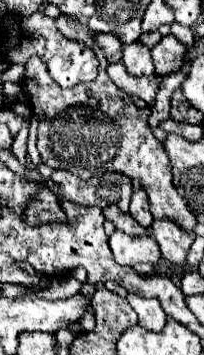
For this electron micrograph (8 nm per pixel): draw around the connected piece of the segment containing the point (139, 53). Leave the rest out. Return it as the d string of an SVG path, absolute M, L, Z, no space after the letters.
M139 41L131 43L131 45L123 45L123 63L127 67L127 73L131 73L133 77L155 73L153 65L151 65L151 53Z

